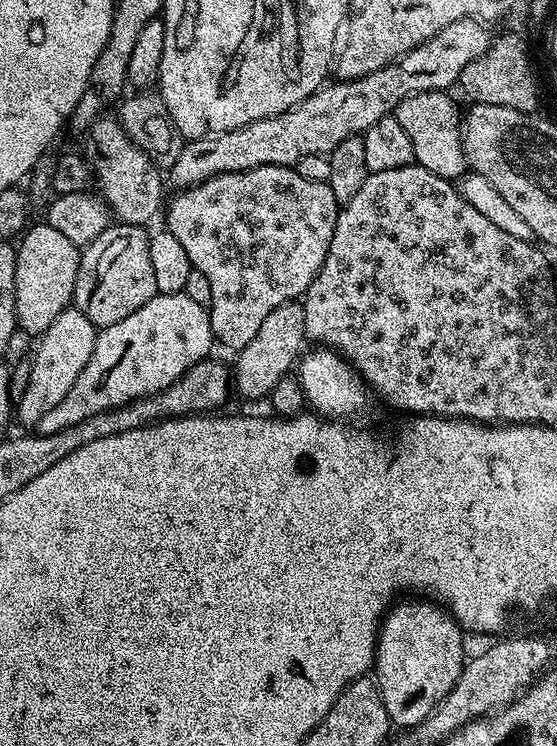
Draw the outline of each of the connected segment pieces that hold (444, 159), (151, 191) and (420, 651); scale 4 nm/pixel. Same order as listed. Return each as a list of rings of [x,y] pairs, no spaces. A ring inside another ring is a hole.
[[[443,91],[408,96],[398,102],[394,115],[398,126],[402,126],[402,130],[406,130],[410,137],[413,161],[430,170],[430,174],[438,174],[443,180],[456,182],[466,171],[462,108],[448,95],[447,91]]]
[[[105,114],[99,120],[94,121],[88,127],[84,148],[82,147],[83,155],[88,161],[88,167],[91,168],[94,177],[95,187],[98,189],[99,195],[102,197],[105,204],[108,206],[108,211],[113,217],[122,224],[134,224],[137,226],[147,225],[147,220],[152,220],[156,216],[156,211],[161,211],[162,201],[164,196],[164,184],[160,181],[162,175],[161,169],[152,159],[147,156],[138,146],[134,146],[131,138],[124,133],[119,119],[110,118],[111,115]]]
[[[404,598],[391,605],[376,637],[374,679],[395,727],[415,728],[450,694],[466,663],[463,635],[456,620],[427,598]]]

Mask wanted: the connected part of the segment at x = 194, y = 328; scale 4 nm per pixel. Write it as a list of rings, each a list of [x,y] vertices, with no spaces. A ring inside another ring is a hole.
[[[183,292],[157,295],[146,302],[130,318],[122,318],[122,322],[114,322],[114,326],[99,329],[94,342],[94,354],[90,354],[90,362],[78,374],[78,382],[70,386],[70,394],[42,418],[38,425],[39,435],[49,436],[58,430],[66,430],[94,414],[109,412],[112,408],[120,408],[132,400],[140,400],[144,396],[154,396],[166,390],[175,380],[186,374],[186,370],[194,367],[199,360],[205,359],[211,353],[214,345],[214,325],[208,317],[208,308],[194,302],[194,298],[185,296]]]

